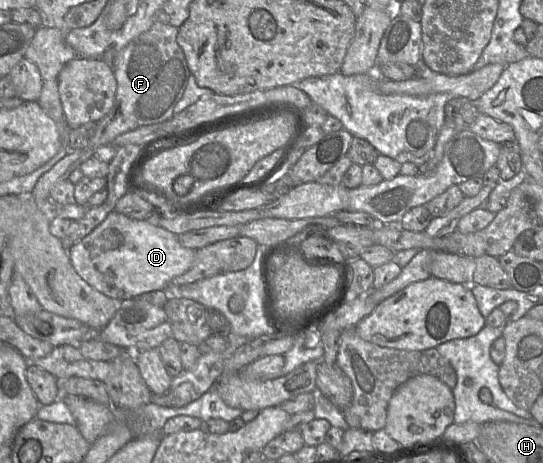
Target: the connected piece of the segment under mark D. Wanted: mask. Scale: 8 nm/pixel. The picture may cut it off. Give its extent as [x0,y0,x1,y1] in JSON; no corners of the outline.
[68,210,196,301]

